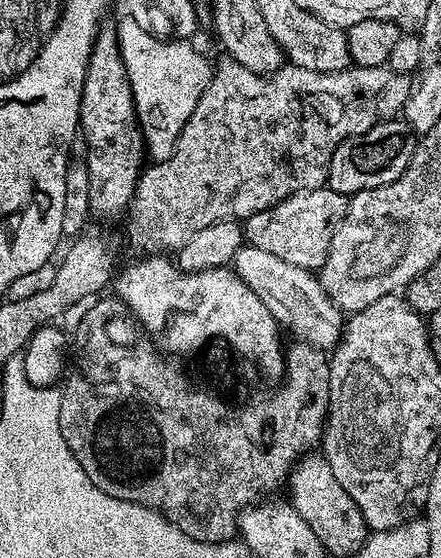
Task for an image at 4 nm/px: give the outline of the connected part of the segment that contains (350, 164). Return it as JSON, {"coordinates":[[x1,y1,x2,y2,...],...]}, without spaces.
{"coordinates":[[403,120,380,122,375,128,343,140,331,156,328,189,339,196,352,196,380,186,389,186,408,168,419,138]]}

